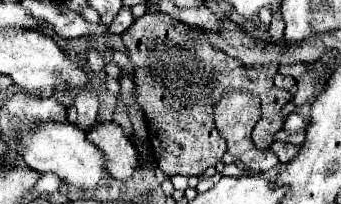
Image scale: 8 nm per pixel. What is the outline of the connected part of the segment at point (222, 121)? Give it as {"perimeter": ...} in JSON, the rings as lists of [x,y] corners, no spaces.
{"perimeter":[[[237,89],[237,91],[231,91],[227,93],[213,109],[213,121],[215,121],[215,127],[217,131],[221,133],[221,137],[227,141],[227,147],[229,147],[229,153],[233,153],[239,161],[243,161],[247,165],[247,169],[251,171],[267,171],[271,167],[275,167],[279,163],[277,155],[267,149],[267,151],[259,151],[255,149],[253,141],[251,141],[251,131],[253,127],[257,125],[257,121],[261,119],[261,101],[257,101],[249,91],[243,91],[243,89]]]}

